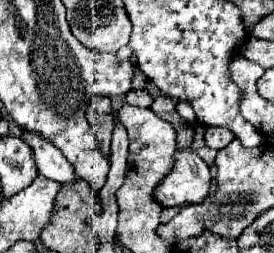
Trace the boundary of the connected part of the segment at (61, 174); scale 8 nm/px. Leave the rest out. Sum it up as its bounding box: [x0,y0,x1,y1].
[22,130,76,184]

